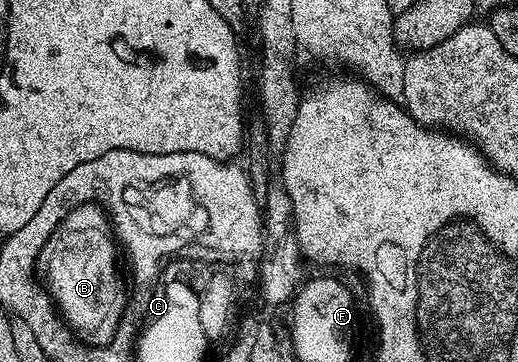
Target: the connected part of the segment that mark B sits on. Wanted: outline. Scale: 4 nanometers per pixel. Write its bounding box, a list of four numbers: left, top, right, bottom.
[37,204,123,342]

